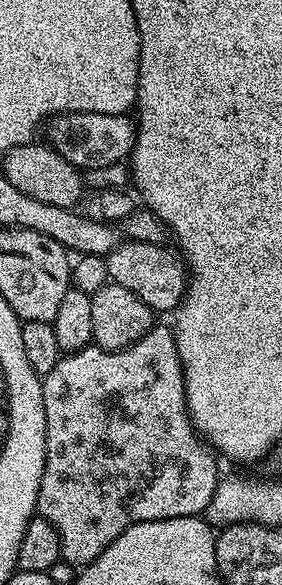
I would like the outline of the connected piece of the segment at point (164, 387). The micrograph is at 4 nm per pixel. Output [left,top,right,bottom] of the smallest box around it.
[37,324,220,568]

